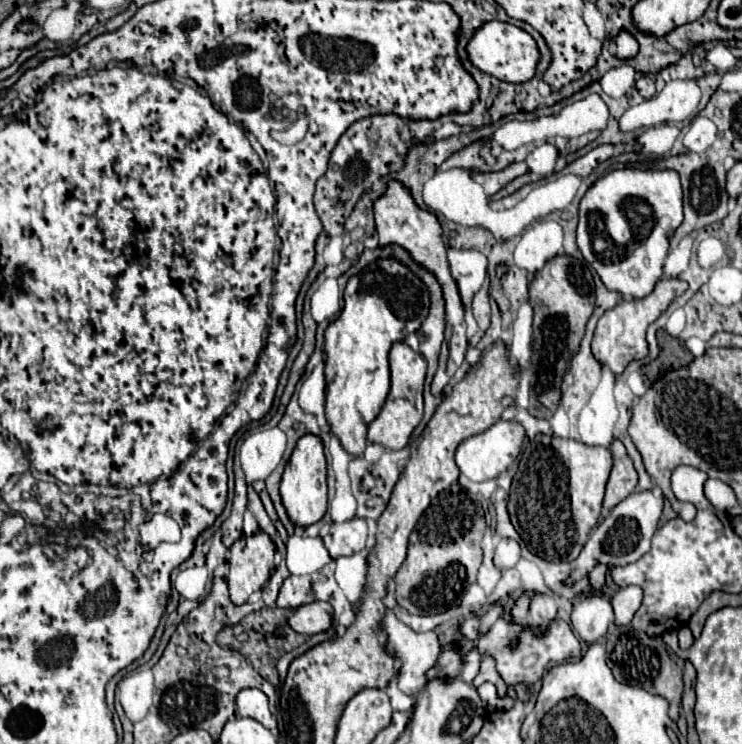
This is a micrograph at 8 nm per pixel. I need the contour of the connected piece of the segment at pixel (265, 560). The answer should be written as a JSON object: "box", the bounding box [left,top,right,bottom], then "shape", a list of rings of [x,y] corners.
{"box":[229,532,275,604],"shape":[[[257,532],[251,538],[241,538],[229,550],[229,594],[233,604],[245,604],[247,598],[263,588],[271,576],[275,556],[275,544],[265,532]]]}

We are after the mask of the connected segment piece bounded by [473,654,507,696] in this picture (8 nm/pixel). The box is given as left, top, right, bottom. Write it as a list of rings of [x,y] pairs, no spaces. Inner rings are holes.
[[[485,654],[483,664],[481,664],[481,672],[479,672],[479,676],[475,676],[475,680],[473,680],[475,686],[481,686],[483,682],[493,682],[493,684],[497,686],[499,696],[505,696],[505,694],[507,694],[507,684],[505,684],[505,682],[501,680],[501,676],[497,674],[495,664],[493,664],[493,658],[491,658],[489,654]]]

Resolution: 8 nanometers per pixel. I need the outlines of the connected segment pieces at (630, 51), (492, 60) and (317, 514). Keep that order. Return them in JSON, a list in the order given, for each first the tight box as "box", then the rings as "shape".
[{"box":[615,30,639,60],"shape":[[[625,30],[619,32],[619,36],[615,38],[615,44],[617,44],[617,54],[615,54],[615,56],[617,56],[619,60],[631,60],[631,58],[635,58],[637,52],[639,52],[637,40],[635,40],[629,32],[625,32]]]},{"box":[467,20,541,84],"shape":[[[497,20],[481,26],[475,32],[471,42],[467,44],[467,52],[469,52],[469,60],[481,72],[487,72],[503,82],[515,82],[515,84],[523,84],[523,82],[531,80],[535,74],[535,68],[541,60],[537,42],[525,30],[505,24],[505,22],[497,22]]]},{"box":[281,434,327,526],"shape":[[[305,434],[299,438],[291,460],[285,466],[283,480],[281,480],[281,500],[287,510],[289,520],[295,526],[311,526],[319,522],[325,512],[327,512],[327,464],[325,464],[325,454],[323,454],[323,444],[317,436]]]}]

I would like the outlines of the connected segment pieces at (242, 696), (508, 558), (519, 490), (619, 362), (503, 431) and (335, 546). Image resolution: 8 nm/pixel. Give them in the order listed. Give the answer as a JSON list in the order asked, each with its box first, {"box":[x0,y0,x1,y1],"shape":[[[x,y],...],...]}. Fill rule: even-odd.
[{"box":[235,688,275,728],"shape":[[[245,688],[237,692],[235,696],[235,706],[237,706],[237,716],[249,716],[255,718],[257,722],[265,724],[267,728],[275,728],[273,716],[269,712],[269,702],[267,696],[259,688]]]},{"box":[493,540,521,570],"shape":[[[499,540],[497,548],[495,548],[495,556],[493,556],[493,564],[499,568],[499,570],[507,570],[507,568],[513,568],[517,562],[519,562],[519,556],[521,556],[521,548],[515,540]]]},{"box":[507,434,613,562],"shape":[[[547,434],[535,436],[529,450],[525,450],[525,454],[519,460],[519,470],[513,478],[509,500],[507,500],[507,512],[511,524],[519,532],[529,552],[533,552],[535,556],[547,562],[573,562],[579,556],[581,548],[585,546],[585,540],[589,538],[591,528],[599,522],[601,502],[603,502],[605,484],[609,480],[611,466],[613,466],[611,452],[603,446],[585,446],[577,440],[557,438]]]},{"box":[591,278,687,376],"shape":[[[679,278],[659,280],[655,290],[649,296],[645,296],[641,300],[637,300],[637,298],[623,300],[615,308],[605,312],[601,316],[601,320],[597,322],[597,328],[595,328],[595,334],[593,334],[593,340],[591,340],[591,352],[593,352],[595,360],[601,362],[601,366],[607,366],[615,376],[619,376],[629,362],[645,358],[649,354],[647,340],[645,340],[647,326],[651,322],[655,322],[661,316],[661,312],[667,310],[667,306],[677,296],[681,296],[685,290],[687,290],[687,284],[683,280],[679,280]]]},{"box":[455,420,525,482],"shape":[[[499,420],[487,432],[479,434],[479,436],[471,436],[465,442],[459,444],[457,456],[455,456],[457,466],[459,466],[461,474],[465,474],[473,482],[491,480],[491,478],[499,476],[501,472],[505,472],[513,464],[513,460],[517,458],[517,454],[521,450],[523,438],[525,438],[525,430],[523,430],[523,426],[519,422]]]},{"box":[321,518,367,558],"shape":[[[353,518],[343,524],[331,524],[321,538],[333,558],[357,554],[367,546],[367,522]]]}]

